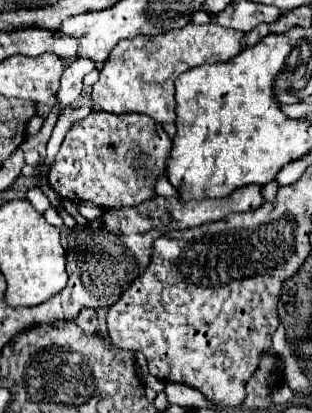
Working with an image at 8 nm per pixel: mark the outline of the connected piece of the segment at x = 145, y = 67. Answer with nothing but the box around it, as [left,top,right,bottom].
[92,24,242,124]

